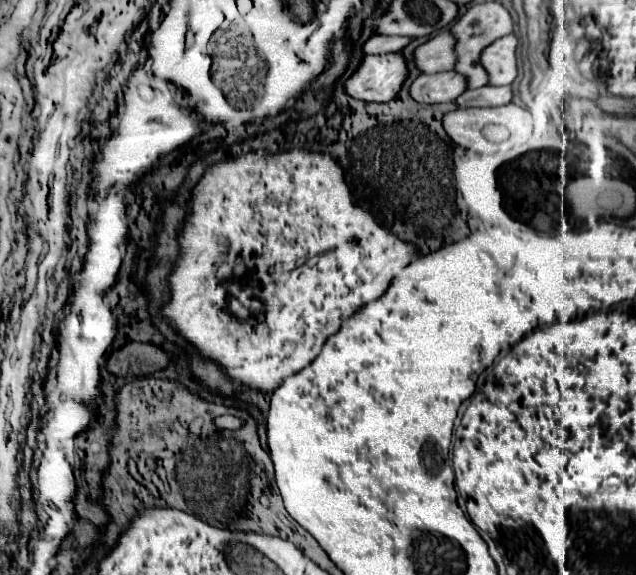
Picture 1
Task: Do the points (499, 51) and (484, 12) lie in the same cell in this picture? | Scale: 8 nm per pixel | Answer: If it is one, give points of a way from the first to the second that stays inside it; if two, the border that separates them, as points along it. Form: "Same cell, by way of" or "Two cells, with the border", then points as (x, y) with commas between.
Two cells, with the border (489, 84), (489, 74), (480, 60), (481, 53), (491, 43), (509, 35)

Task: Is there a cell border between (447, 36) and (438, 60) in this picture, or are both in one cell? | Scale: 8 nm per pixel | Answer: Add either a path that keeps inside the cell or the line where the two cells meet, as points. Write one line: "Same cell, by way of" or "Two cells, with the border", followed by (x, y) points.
Same cell, by way of (445, 50)

